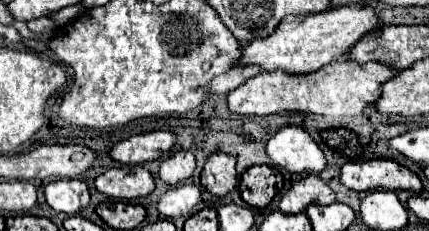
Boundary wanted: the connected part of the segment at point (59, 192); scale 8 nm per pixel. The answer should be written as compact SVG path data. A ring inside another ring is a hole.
M58 179L44 187L46 203L60 213L76 215L90 203L90 191L80 179Z

